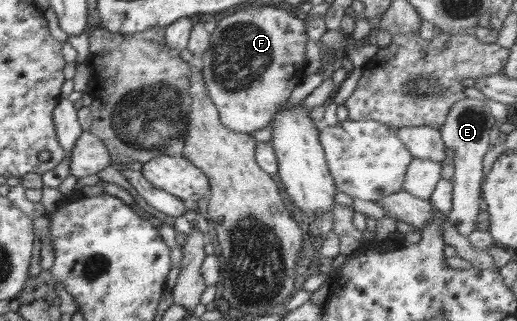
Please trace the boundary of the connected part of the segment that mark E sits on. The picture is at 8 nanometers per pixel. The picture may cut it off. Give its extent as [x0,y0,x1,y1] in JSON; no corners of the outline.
[440,96,499,237]

